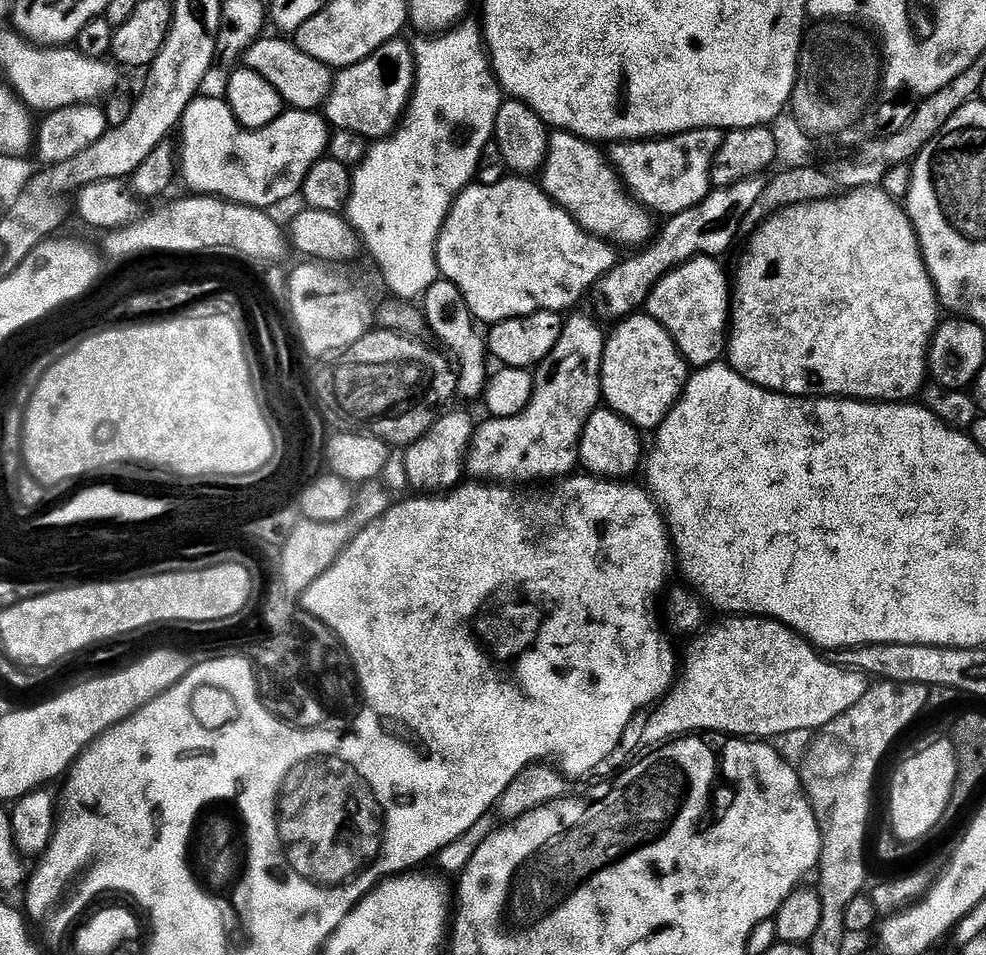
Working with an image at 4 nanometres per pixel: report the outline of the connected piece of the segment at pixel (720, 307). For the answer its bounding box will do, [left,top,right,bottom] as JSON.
[646,256,734,369]

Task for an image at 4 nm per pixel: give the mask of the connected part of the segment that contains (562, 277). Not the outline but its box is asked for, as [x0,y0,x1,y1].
[447,178,618,326]

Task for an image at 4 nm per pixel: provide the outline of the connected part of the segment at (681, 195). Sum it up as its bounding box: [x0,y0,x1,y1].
[610,128,726,218]

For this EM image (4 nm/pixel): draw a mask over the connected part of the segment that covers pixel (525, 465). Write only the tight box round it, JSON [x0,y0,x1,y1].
[466,315,606,486]

